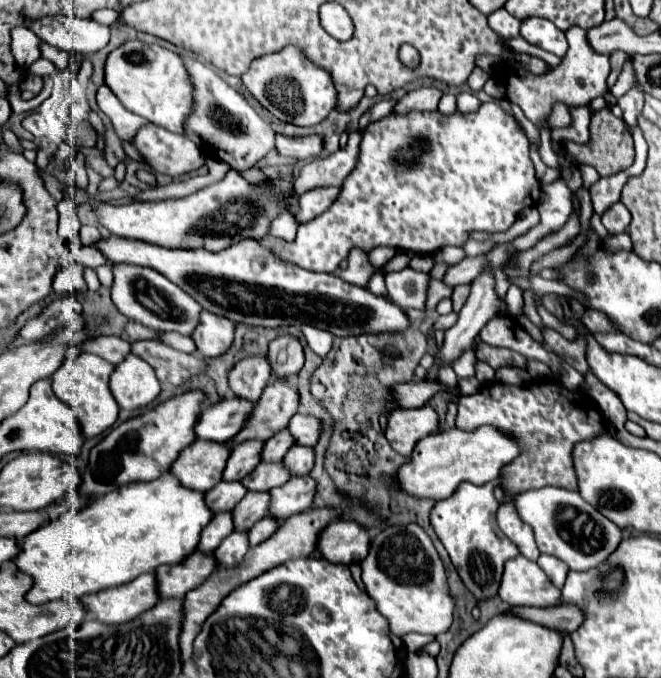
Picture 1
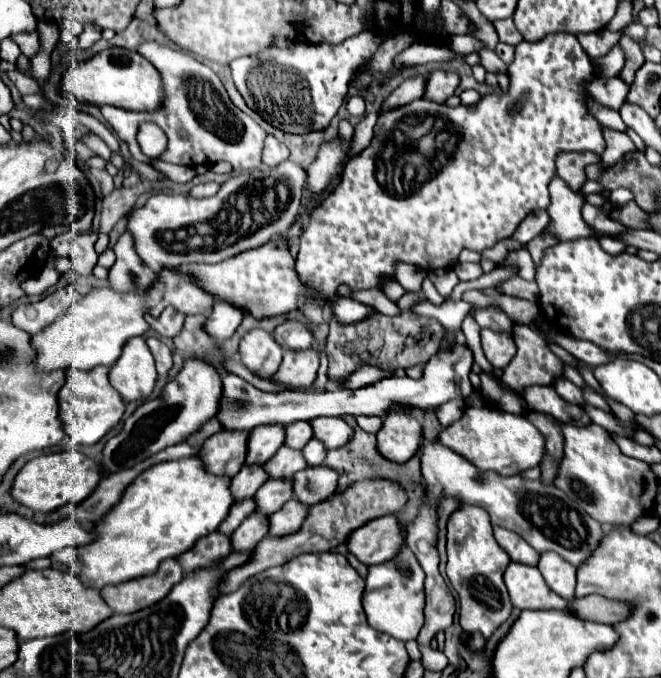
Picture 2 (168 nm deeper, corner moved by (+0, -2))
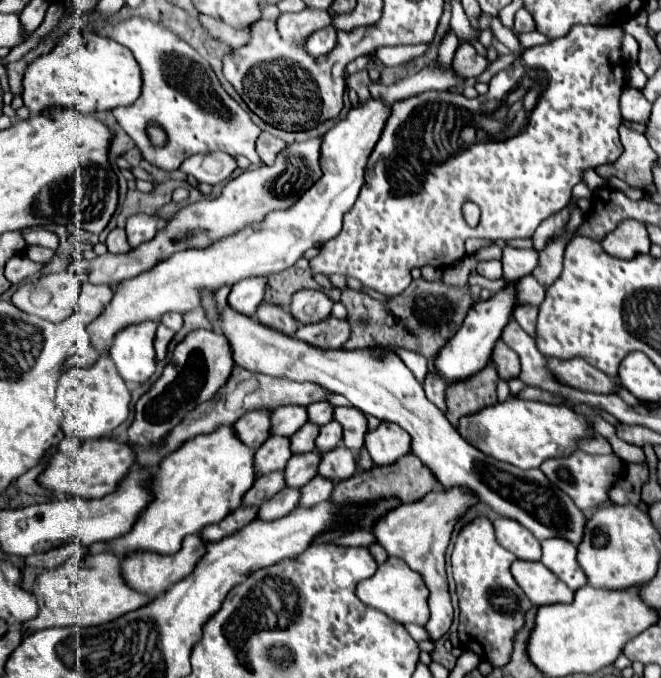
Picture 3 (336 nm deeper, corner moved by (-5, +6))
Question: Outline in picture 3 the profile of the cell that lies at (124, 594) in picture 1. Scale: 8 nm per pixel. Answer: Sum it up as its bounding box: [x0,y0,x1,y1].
[122,534,206,596]

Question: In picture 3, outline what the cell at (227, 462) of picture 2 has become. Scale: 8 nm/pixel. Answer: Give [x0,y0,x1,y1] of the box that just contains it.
[234,408,272,450]

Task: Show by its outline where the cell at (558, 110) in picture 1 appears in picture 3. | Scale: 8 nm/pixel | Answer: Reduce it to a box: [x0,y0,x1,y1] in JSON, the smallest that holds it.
[310,24,626,298]

